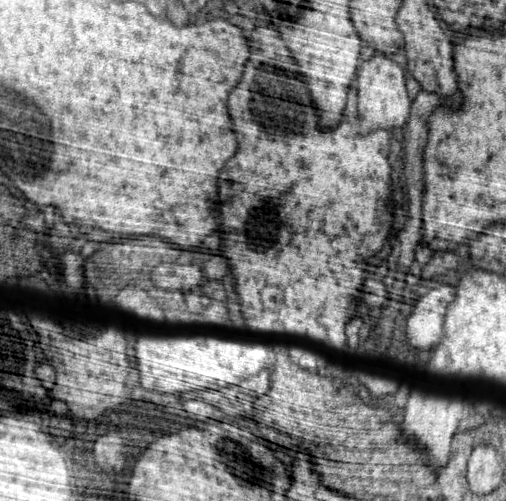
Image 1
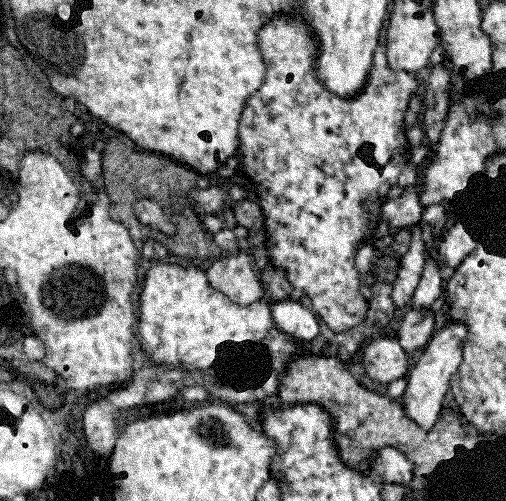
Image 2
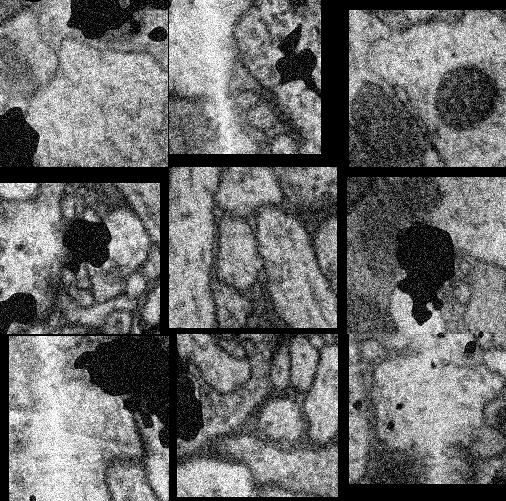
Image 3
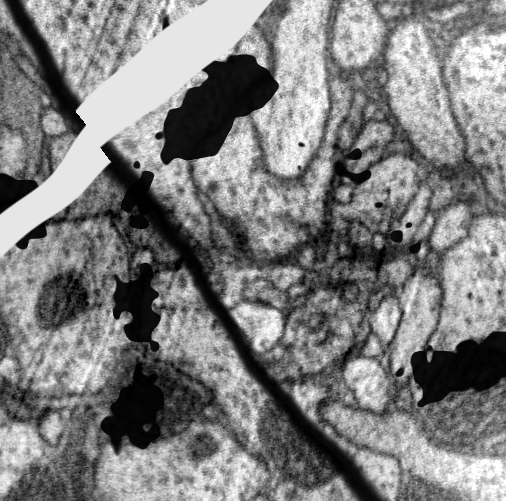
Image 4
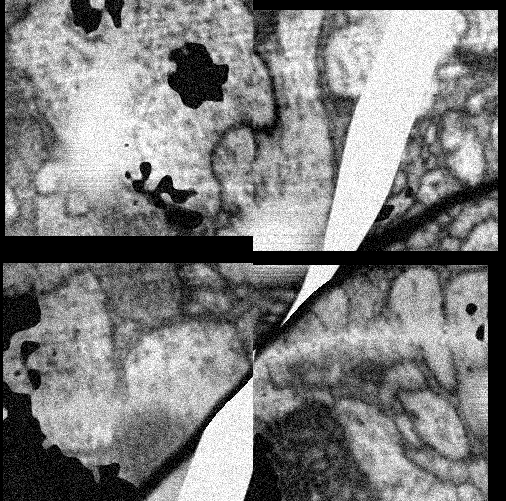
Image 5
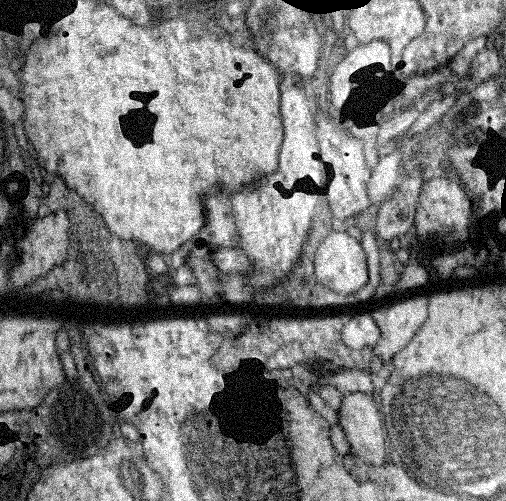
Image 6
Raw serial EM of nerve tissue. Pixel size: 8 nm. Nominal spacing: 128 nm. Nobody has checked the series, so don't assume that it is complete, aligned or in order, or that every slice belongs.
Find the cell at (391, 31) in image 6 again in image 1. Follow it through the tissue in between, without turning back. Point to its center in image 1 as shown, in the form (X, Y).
(374, 13)

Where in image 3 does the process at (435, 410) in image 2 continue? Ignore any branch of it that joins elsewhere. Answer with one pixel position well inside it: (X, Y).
(326, 403)

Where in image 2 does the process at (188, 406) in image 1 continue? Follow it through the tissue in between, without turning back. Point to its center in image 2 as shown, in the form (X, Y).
(192, 394)

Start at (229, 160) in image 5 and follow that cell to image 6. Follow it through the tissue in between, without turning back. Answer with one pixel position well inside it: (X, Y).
(220, 230)

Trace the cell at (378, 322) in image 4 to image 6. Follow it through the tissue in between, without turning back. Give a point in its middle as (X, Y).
(363, 332)

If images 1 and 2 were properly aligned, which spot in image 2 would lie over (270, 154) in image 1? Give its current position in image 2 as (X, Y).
(292, 88)

